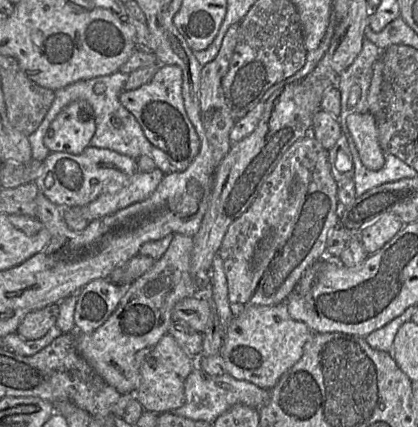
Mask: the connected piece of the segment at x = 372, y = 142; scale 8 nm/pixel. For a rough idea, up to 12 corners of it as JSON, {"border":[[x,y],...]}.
{"border":[[353,112],[347,126],[365,167],[382,169],[385,157],[375,116]]}

